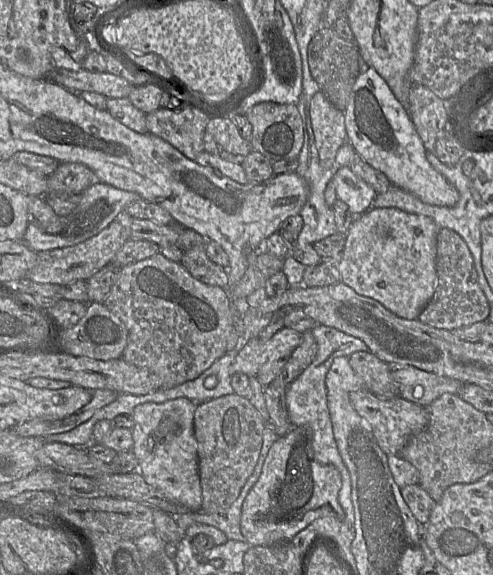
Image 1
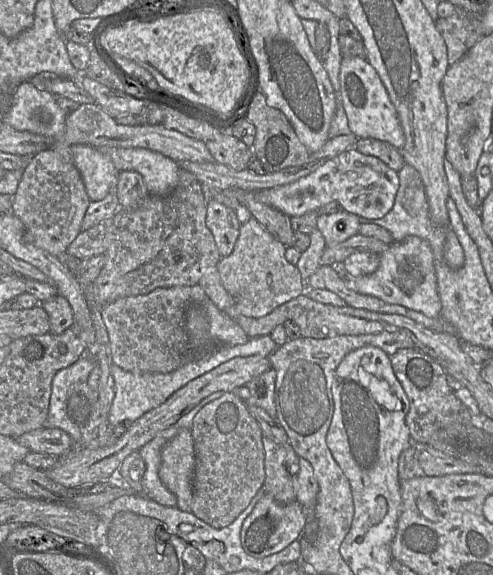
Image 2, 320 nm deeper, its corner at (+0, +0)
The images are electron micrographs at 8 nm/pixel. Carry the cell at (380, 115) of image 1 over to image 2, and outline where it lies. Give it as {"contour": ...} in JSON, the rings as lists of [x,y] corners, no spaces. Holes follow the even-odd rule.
{"contour":[[[342,57],[339,82],[342,104],[351,133],[358,139],[373,138],[385,141],[401,150],[405,144],[405,135],[398,113],[378,73],[368,60],[361,57]]]}

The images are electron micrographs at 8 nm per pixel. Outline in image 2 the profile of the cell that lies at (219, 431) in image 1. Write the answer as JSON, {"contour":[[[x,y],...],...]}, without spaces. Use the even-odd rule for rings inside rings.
{"contour":[[[226,392],[197,413],[193,419],[192,437],[195,454],[192,512],[213,528],[227,527],[264,485],[261,428],[239,397]]]}

